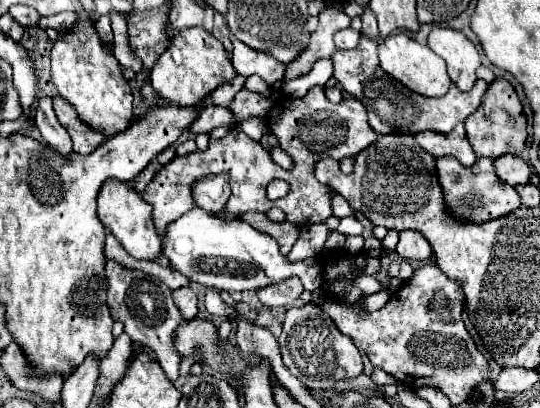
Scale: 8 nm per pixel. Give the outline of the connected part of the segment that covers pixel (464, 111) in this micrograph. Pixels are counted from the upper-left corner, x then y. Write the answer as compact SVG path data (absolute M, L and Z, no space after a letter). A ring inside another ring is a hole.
M365 35L361 37L361 43L357 49L351 49L351 51L337 49L333 55L333 67L335 67L333 77L341 83L341 87L345 91L349 91L355 99L359 99L363 103L363 107L369 113L369 125L379 135L393 135L393 133L401 133L401 131L415 135L415 133L427 131L427 129L447 133L457 123L463 123L479 107L481 97L487 91L487 83L477 79L475 87L469 93L459 91L455 85L449 87L445 97L437 97L437 99L413 93L403 83L395 81L391 75L381 71L379 61L377 61L377 43L373 43Z

